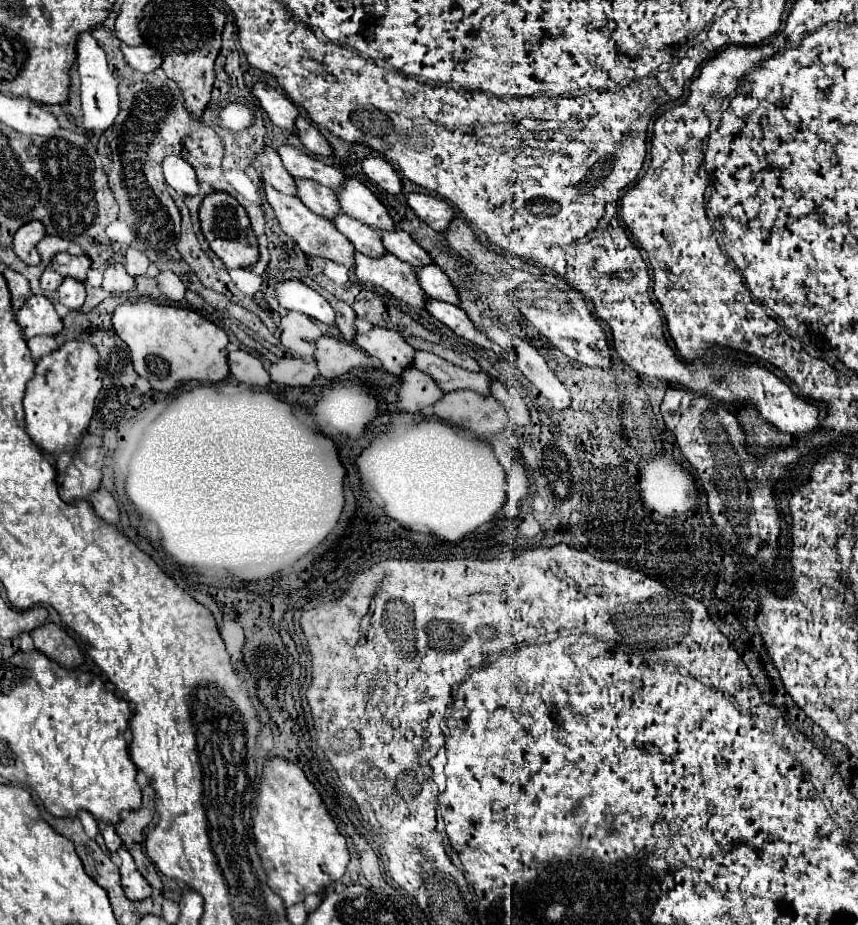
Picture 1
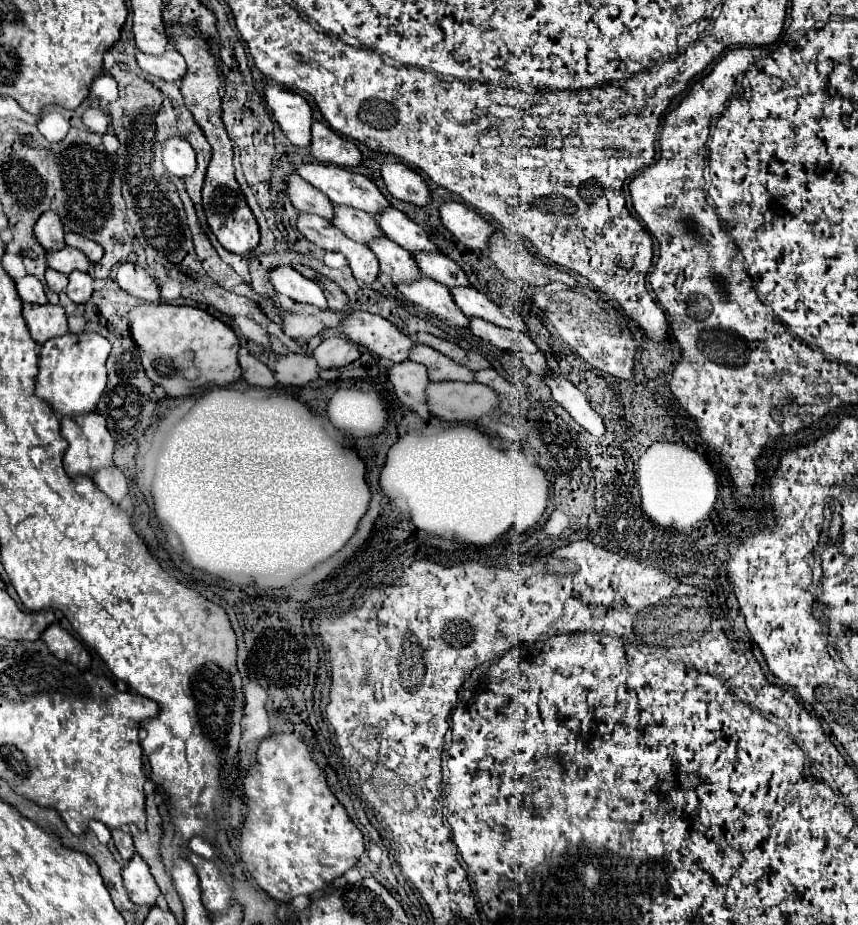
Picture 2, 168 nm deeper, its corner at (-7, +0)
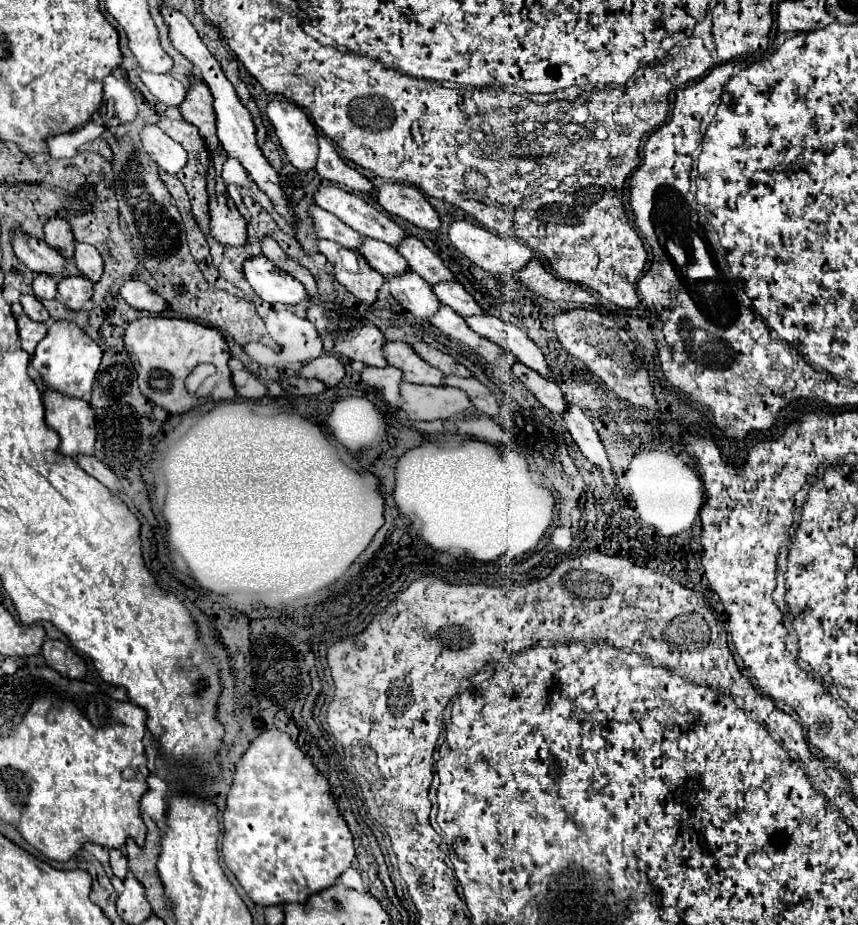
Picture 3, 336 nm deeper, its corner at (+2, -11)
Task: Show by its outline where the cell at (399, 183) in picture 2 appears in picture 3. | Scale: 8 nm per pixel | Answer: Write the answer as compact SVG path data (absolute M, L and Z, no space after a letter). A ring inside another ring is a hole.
M387 182L379 186L377 202L383 206L383 210L409 220L411 224L425 228L425 230L437 230L439 216L435 208L425 200L419 188L411 184L399 184L399 182Z

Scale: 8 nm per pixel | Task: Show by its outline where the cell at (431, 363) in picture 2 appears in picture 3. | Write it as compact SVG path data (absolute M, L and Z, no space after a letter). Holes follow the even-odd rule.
M385 342L383 346L385 358L391 366L403 372L405 382L411 384L429 384L429 386L445 386L445 374L441 374L431 364L425 364L417 352L405 342Z

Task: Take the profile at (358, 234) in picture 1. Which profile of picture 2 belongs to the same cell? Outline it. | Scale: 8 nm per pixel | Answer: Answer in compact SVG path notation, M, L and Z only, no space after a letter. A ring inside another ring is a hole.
M376 239L368 245L380 261L380 271L386 273L396 285L408 285L422 277L420 267L412 253L406 253L400 245L390 239Z

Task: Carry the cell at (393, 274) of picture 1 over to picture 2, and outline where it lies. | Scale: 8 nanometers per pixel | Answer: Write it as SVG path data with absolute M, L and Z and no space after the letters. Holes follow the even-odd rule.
M424 277L420 281L414 281L410 285L398 285L398 291L410 299L412 303L424 307L426 311L458 325L458 327L468 327L470 317L464 315L458 305L454 305L452 293L446 285L438 285L436 281Z

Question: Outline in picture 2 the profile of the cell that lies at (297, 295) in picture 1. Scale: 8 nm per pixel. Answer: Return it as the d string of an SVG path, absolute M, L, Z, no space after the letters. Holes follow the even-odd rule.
M278 265L278 267L270 269L268 277L278 293L282 293L294 301L310 303L320 309L328 307L326 297L322 293L322 289L318 287L318 283L312 279L306 279L302 273L298 273L290 265Z

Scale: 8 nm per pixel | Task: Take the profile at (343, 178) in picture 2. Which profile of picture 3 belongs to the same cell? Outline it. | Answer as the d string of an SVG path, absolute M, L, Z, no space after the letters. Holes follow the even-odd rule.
M321 186L315 192L315 204L335 214L343 224L361 236L369 236L391 246L397 246L405 238L405 232L381 210L339 186Z

